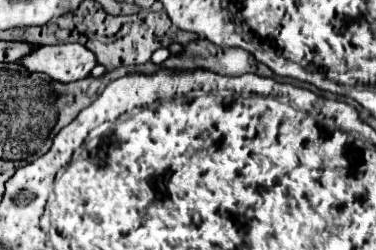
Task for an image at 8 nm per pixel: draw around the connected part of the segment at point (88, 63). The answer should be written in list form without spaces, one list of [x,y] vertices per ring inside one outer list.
[[[74,43],[36,47],[32,53],[24,55],[16,63],[28,73],[44,73],[60,83],[84,79],[96,65],[94,55],[88,53],[88,49],[84,49],[82,45]]]

